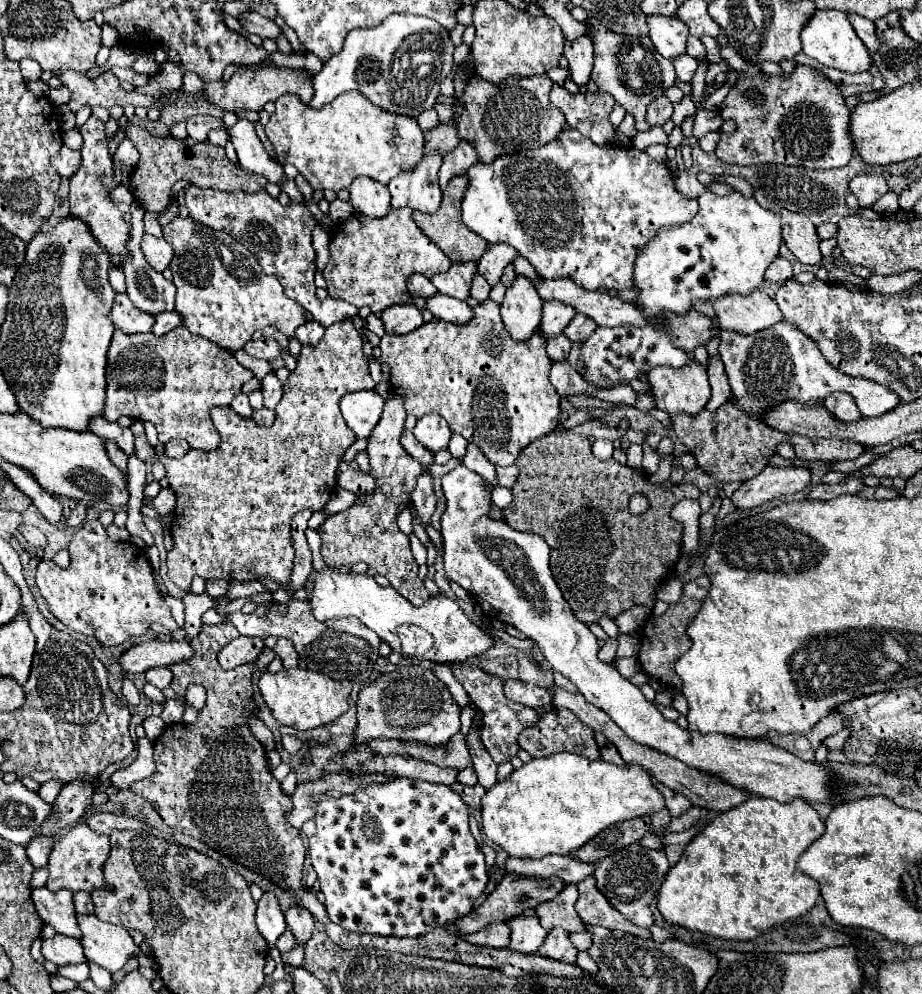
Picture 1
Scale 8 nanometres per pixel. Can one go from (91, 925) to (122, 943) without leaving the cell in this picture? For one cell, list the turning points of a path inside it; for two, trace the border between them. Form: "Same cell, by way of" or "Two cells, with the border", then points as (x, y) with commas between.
Same cell, by way of (105, 939)

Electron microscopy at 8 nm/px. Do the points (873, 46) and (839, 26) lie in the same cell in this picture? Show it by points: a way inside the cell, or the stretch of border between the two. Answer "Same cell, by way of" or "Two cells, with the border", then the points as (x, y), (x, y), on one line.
Two cells, with the border (847, 15), (857, 36), (863, 41), (864, 47), (867, 47), (872, 57)

